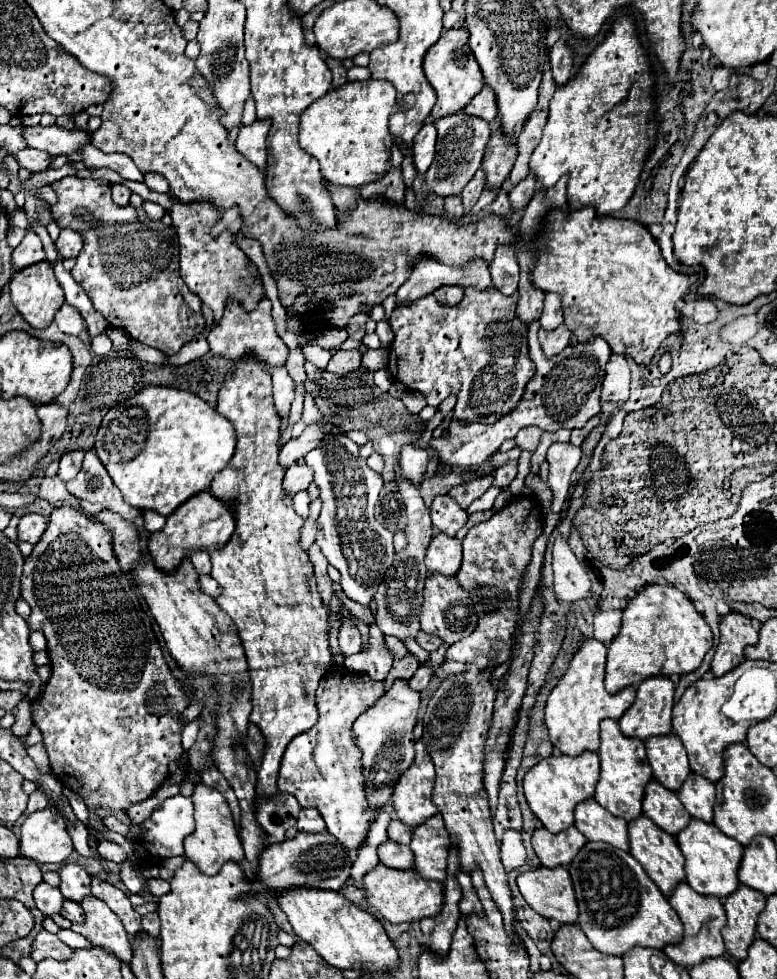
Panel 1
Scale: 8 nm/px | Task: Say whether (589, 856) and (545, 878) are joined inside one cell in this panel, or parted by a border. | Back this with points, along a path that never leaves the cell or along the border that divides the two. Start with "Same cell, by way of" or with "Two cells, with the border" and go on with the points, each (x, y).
Two cells, with the border (567, 868), (570, 877), (572, 878), (575, 896), (579, 907), (579, 919), (577, 920), (577, 924)

